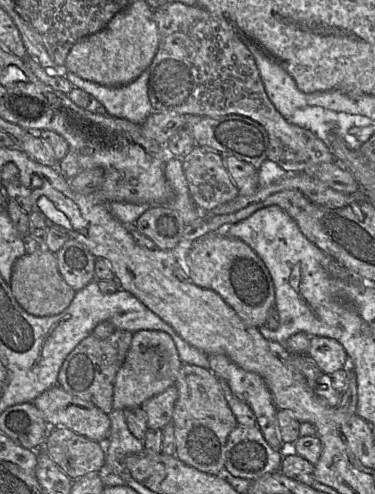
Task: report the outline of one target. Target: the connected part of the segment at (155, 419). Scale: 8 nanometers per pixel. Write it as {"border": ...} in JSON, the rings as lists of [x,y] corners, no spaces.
{"border":[[[172,385],[140,406],[146,415],[148,429],[163,429],[172,421],[176,399],[177,388]]]}

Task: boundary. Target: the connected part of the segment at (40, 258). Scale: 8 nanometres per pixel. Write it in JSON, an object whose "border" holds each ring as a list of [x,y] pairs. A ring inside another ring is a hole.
{"border":[[[45,247],[34,253],[26,253],[15,261],[9,285],[20,306],[37,317],[61,313],[71,304],[76,293],[61,276],[56,255]]]}

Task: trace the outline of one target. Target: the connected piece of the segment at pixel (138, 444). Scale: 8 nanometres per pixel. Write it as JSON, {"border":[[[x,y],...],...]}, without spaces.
{"border":[[[113,409],[109,414],[109,419],[111,426],[105,444],[105,462],[99,472],[101,478],[109,474],[121,475],[125,471],[124,457],[144,450],[143,440],[138,440],[129,431],[123,410]]]}

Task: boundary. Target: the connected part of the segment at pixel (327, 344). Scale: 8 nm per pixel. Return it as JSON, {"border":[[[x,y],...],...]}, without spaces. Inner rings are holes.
{"border":[[[311,336],[307,355],[327,375],[348,368],[348,355],[342,344],[333,338]]]}

